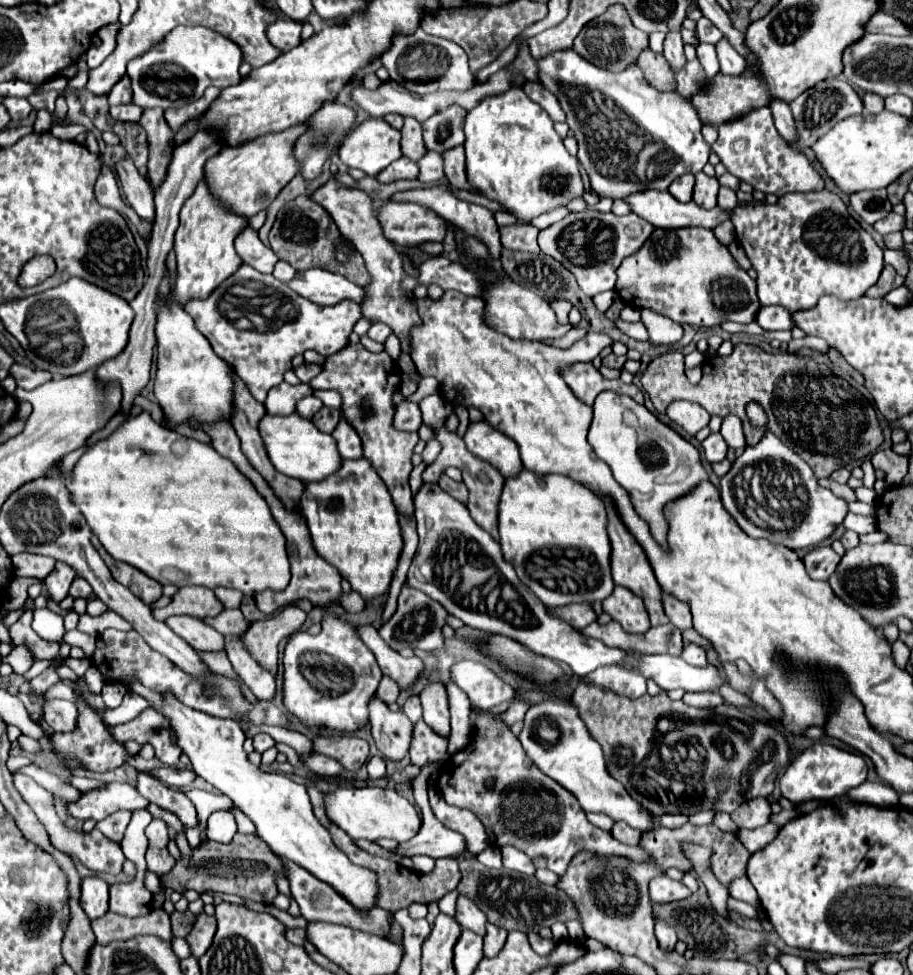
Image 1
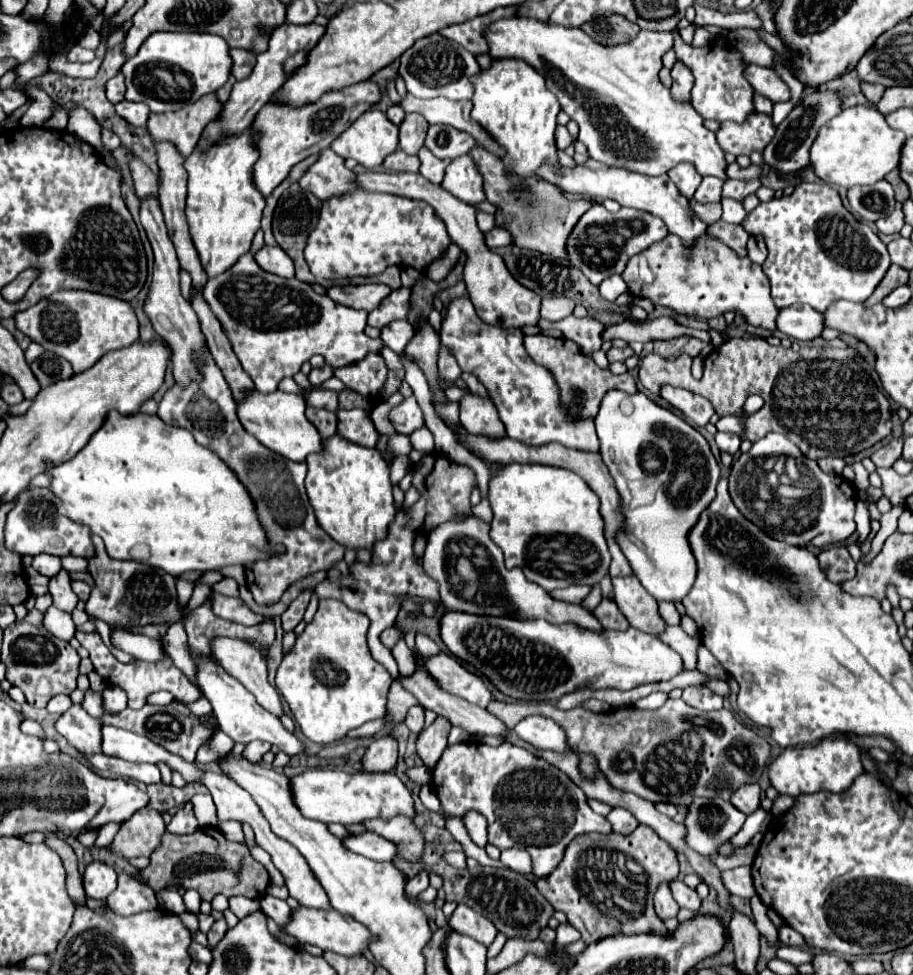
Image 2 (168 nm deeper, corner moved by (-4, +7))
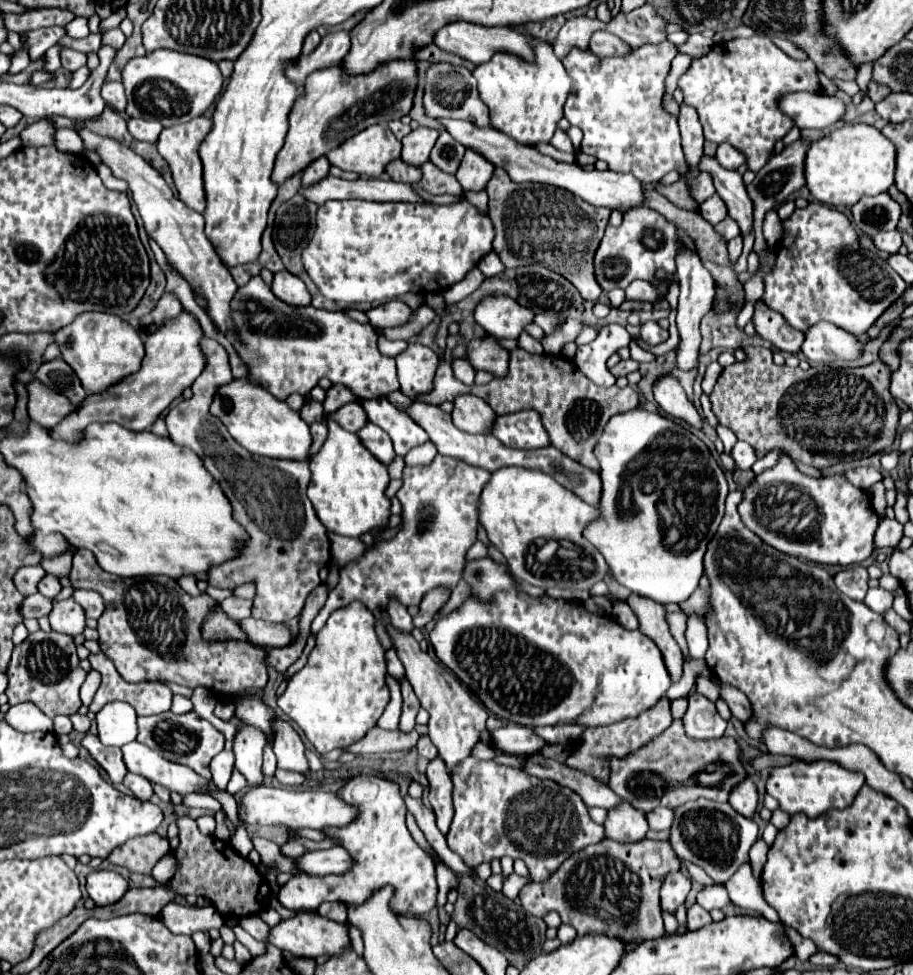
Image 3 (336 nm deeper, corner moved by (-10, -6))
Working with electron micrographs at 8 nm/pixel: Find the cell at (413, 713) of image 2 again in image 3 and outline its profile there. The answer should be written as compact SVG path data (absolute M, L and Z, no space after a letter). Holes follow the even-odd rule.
M420 736L420 738L418 738L418 742L416 742L416 750L418 750L420 756L424 756L424 758L428 758L428 760L432 760L432 758L438 754L438 752L434 750L434 744L430 742L428 736Z

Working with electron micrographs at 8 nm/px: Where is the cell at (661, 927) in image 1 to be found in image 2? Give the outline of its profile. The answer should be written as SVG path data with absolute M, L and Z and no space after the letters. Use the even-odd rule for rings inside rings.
M668 881L660 883L660 889L654 893L654 909L656 909L656 915L664 921L664 919L670 919L670 917L676 917L678 913L678 905L668 889Z

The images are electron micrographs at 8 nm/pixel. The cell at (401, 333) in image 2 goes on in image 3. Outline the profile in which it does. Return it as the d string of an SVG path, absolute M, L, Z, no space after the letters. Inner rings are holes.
M408 342L408 348L396 356L400 390L412 400L416 394L430 392L436 364L438 354L432 348L420 342Z

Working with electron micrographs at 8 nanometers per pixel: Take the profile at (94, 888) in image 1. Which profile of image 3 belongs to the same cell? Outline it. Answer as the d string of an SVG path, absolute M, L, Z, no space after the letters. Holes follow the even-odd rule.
M94 870L88 874L86 892L96 906L110 906L118 902L128 890L128 882L114 870Z

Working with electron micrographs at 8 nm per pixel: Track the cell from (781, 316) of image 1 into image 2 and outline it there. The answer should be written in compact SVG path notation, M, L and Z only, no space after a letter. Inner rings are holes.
M792 305L792 307L780 309L776 325L778 325L778 331L798 341L818 339L826 329L824 315L812 309L810 305Z

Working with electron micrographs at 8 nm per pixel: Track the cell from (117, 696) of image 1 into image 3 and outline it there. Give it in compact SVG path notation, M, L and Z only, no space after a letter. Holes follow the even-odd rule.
M128 702L106 704L96 714L98 736L108 746L124 746L136 738L136 712Z

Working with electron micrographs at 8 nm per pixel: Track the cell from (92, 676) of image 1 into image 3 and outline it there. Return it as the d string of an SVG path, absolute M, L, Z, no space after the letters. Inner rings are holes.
M162 712L156 716L146 716L138 718L138 742L146 744L154 752L158 752L162 758L178 764L186 764L194 768L200 776L208 778L210 770L208 764L210 760L224 748L224 736L204 718L196 716L194 712L188 714L172 714L172 712Z

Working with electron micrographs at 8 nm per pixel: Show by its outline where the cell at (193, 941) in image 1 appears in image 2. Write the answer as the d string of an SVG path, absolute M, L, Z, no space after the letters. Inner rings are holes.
M224 919L216 921L216 923L212 925L210 933L208 933L208 941L210 941L210 945L218 945L218 943L222 941L222 937L224 937L224 933L226 933L226 931L228 931L226 921L224 921Z

